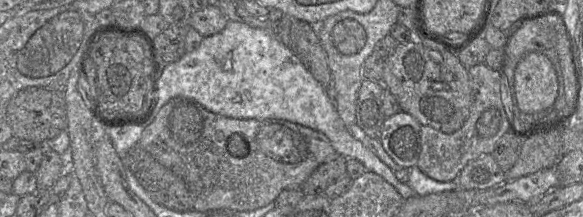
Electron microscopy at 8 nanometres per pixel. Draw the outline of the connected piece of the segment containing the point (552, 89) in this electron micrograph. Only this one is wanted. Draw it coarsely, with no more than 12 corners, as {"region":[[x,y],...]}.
{"region":[[529,52],[515,69],[518,107],[551,107],[558,79],[550,59]]}

